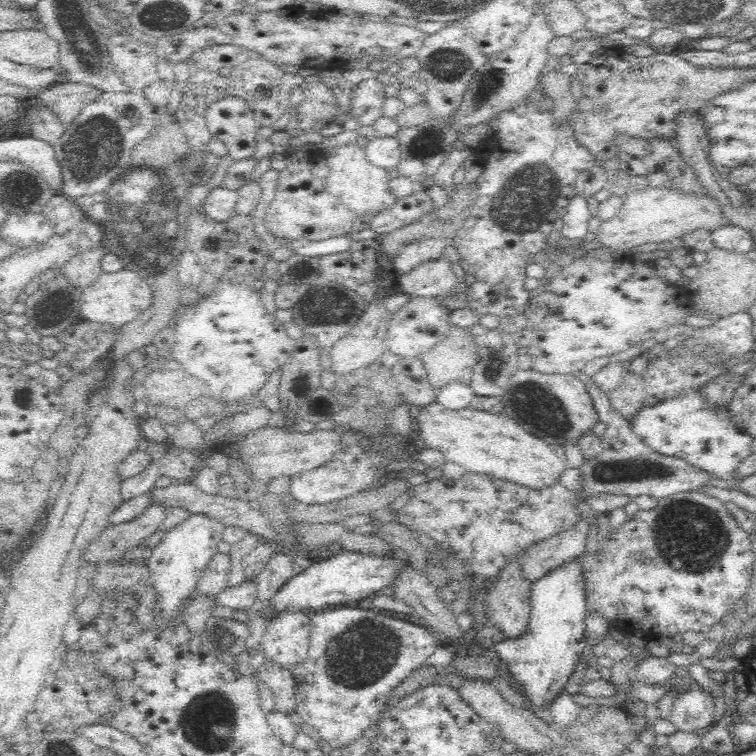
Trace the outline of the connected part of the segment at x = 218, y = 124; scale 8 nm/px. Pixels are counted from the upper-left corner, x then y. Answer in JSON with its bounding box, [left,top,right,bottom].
[208,98,256,160]

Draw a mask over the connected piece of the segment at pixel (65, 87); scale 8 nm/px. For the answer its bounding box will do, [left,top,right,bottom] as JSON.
[40,81,101,127]

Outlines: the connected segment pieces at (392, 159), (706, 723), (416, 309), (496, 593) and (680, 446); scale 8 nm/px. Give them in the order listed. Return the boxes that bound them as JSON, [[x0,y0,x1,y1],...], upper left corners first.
[[363,136,400,171],[666,688,716,732],[385,296,452,357],[486,550,531,640],[629,389,753,489]]

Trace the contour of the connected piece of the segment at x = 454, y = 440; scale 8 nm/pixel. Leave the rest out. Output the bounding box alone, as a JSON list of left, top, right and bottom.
[414,402,569,491]

